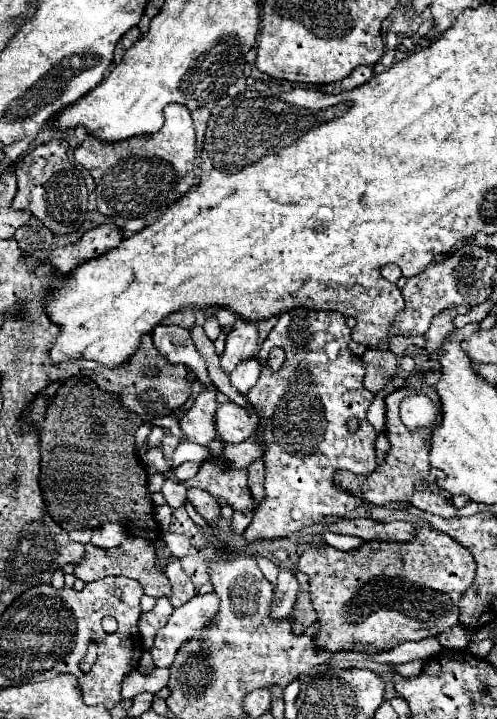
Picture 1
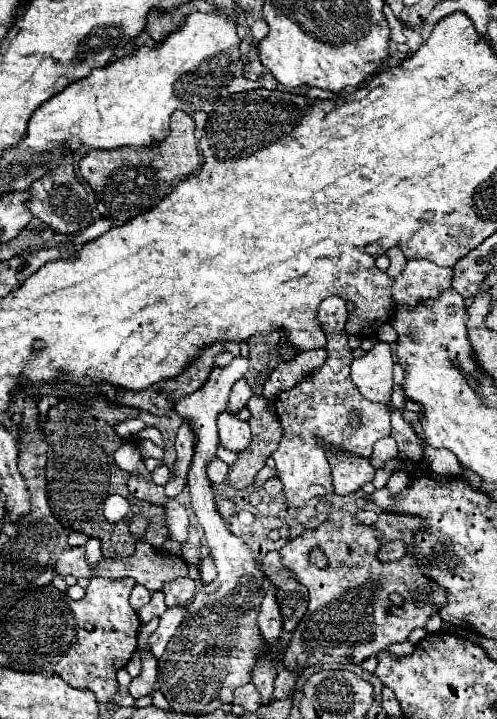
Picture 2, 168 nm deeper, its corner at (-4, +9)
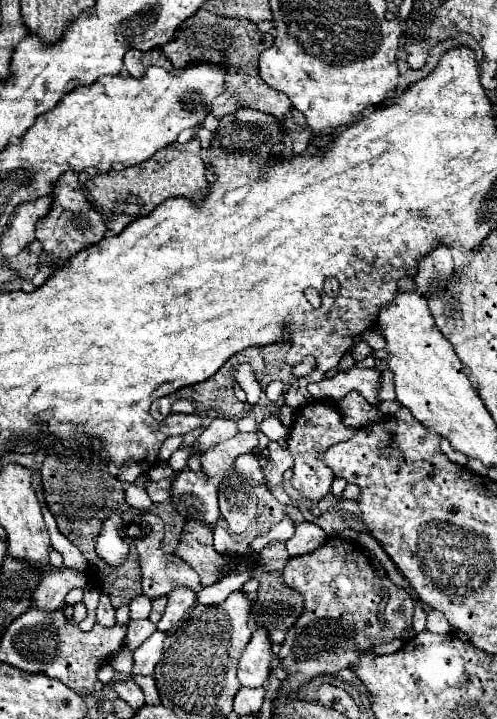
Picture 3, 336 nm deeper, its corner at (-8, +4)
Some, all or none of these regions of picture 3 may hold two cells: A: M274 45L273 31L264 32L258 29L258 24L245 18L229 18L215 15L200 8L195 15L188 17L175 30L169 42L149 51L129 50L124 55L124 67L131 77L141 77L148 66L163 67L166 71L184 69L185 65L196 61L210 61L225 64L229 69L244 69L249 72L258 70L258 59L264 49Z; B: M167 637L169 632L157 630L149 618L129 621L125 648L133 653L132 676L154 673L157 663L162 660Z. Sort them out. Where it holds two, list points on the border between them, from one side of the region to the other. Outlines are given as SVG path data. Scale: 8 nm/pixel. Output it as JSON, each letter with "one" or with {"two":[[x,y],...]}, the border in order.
{"A":{"two":[[160,47],[160,51],[170,61],[173,70]]},"B":{"two":[[157,630],[144,641],[131,651]]}}

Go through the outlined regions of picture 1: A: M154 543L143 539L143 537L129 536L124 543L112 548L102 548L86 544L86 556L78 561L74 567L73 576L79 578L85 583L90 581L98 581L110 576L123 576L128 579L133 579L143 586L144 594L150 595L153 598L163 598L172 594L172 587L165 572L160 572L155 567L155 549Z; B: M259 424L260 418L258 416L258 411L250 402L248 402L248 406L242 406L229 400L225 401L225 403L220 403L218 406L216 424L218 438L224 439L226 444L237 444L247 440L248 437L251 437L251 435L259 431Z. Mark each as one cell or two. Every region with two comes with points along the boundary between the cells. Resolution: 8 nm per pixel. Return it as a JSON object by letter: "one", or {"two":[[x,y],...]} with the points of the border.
{"A":"one","B":"one"}

